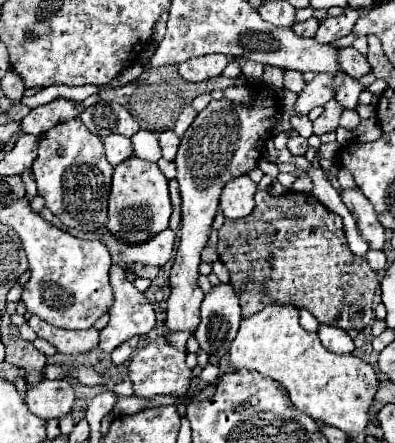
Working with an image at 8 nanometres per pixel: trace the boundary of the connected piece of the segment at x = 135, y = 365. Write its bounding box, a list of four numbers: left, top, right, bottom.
[128,337,219,397]

